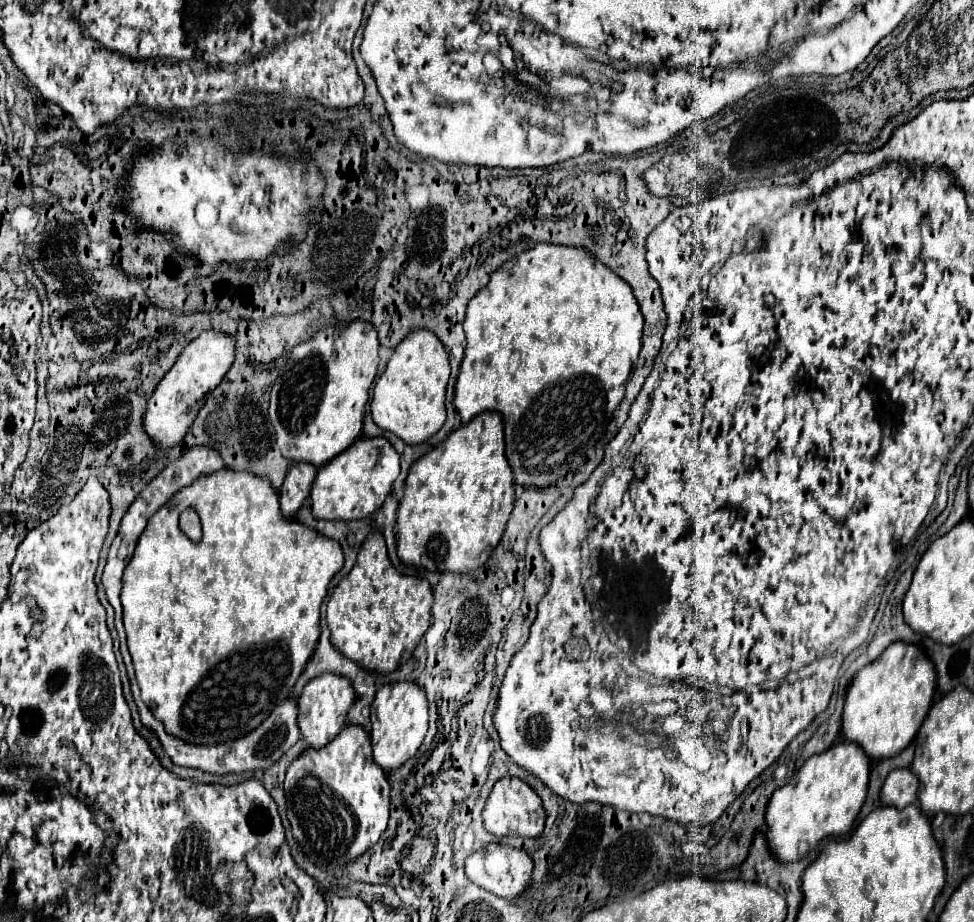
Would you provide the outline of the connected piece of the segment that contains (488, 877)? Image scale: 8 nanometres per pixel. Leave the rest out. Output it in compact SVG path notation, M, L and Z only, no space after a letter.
M489 843L479 851L475 851L471 857L467 857L465 873L475 875L475 879L479 879L479 887L491 891L493 895L503 897L507 901L517 901L531 885L533 859L525 849L513 849L499 843Z

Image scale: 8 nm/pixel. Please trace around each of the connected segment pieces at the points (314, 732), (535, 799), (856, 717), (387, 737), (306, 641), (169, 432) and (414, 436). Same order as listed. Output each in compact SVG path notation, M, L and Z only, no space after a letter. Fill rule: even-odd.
M331 673L319 675L313 681L309 681L309 685L305 685L297 701L297 707L299 707L297 721L299 721L301 735L309 743L309 747L321 749L339 735L339 731L345 727L345 717L353 701L355 701L355 693L353 693L351 681L341 675L331 675Z
M505 777L499 779L487 799L487 805L483 809L483 821L485 829L491 831L497 837L509 837L509 835L521 835L521 837L537 837L543 831L545 825L545 809L543 801L533 789L517 779L517 777Z
M897 641L885 653L861 669L847 691L841 735L861 745L871 759L887 759L903 751L917 735L935 691L935 669L931 659L915 645Z
M403 681L381 687L381 693L377 693L377 701L373 701L371 707L371 723L373 723L371 745L373 745L373 759L385 773L399 769L419 751L429 725L427 711L429 711L427 693L417 683Z
M221 469L209 477L201 477L201 481L195 481L193 485L189 485L189 489L177 493L177 497L173 497L173 501L169 501L165 509L159 509L153 515L149 529L145 529L145 533L141 535L141 541L137 543L137 549L125 569L121 603L123 603L123 623L127 631L129 653L133 657L135 675L141 687L141 699L151 709L151 713L159 721L163 721L165 731L185 743L213 745L213 743L235 741L239 737L245 737L245 733L257 729L257 725L261 725L265 717L269 717L269 713L289 697L289 691L293 689L297 677L305 669L305 663L309 661L319 641L319 607L327 595L331 579L341 567L343 567L343 551L339 543L335 539L321 537L317 531L301 525L299 521L283 519L279 511L277 491L269 485L269 481L253 477L251 473ZM189 507L193 507L201 517L203 539L199 543L193 543L179 529L179 515Z
M215 331L201 333L183 349L175 365L167 371L167 375L153 391L143 411L143 429L151 437L155 447L171 449L185 439L189 427L193 425L199 409L205 403L205 395L209 395L221 383L221 379L225 377L233 363L233 357L235 357L233 337Z
M417 329L395 347L385 373L373 389L371 415L377 427L391 431L409 445L417 445L435 435L445 423L445 389L449 381L449 355L439 337L427 329Z

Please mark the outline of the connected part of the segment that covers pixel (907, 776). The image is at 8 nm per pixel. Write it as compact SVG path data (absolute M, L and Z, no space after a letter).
M893 769L881 787L881 805L893 805L903 809L917 801L919 781L911 769Z

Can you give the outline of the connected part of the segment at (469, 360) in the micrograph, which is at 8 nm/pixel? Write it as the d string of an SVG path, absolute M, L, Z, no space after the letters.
M537 243L533 249L519 253L517 257L509 259L501 269L497 269L491 275L491 281L487 287L483 287L473 301L467 305L467 317L465 317L465 335L467 335L467 347L461 361L461 371L455 383L455 409L461 415L463 423L469 423L475 415L481 411L497 411L503 417L505 425L505 457L513 469L513 477L517 485L535 485L535 487L547 487L557 483L561 477L571 473L577 465L585 463L591 451L595 449L597 441L605 433L609 421L613 419L613 411L619 407L625 383L629 379L631 367L637 363L639 351L641 351L641 329L643 329L643 315L639 311L639 303L629 287L627 281L621 281L617 273L613 273L609 267L601 265L597 257L589 255L589 251L579 247L563 247L553 243Z

